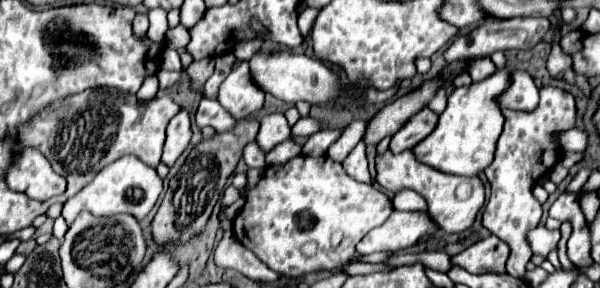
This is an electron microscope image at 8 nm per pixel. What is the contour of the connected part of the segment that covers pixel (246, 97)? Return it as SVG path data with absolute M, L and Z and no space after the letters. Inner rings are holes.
M240 63L220 85L218 101L234 119L246 119L264 107L264 91L252 81L248 63Z

